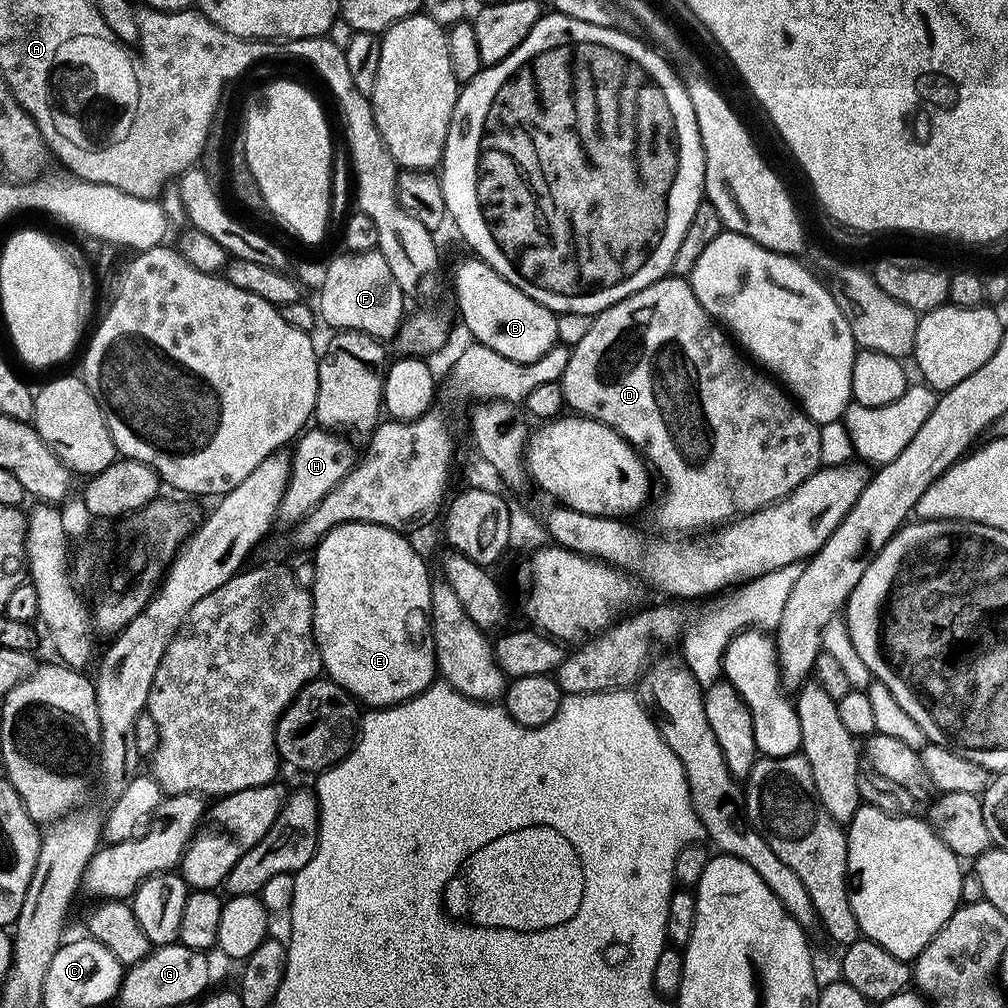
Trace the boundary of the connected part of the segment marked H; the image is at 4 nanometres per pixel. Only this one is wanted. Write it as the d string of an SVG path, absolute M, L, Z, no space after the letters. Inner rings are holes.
M312 426L295 441L291 451L292 473L280 503L278 516L281 521L284 519L288 526L294 526L302 517L310 514L310 510L314 510L314 506L318 506L318 502L322 502L322 498L326 498L326 494L330 494L330 490L342 482L342 478L346 478L358 459L358 452L352 449L348 440L351 439L327 428Z

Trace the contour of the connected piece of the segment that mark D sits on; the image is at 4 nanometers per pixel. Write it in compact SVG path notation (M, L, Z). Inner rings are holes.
M671 274L664 276L650 286L622 298L617 304L611 304L606 310L596 313L589 324L592 325L581 334L580 341L574 346L571 345L570 362L566 362L564 377L558 381L564 392L564 403L573 413L613 428L655 471L656 468L660 471L660 480L664 483L664 497L656 504L656 524L664 531L661 533L700 534L705 530L715 530L740 519L741 516L749 516L751 512L785 500L794 489L802 486L802 482L806 482L806 478L810 478L822 467L819 458L821 425L814 423L799 403L771 375L765 374L755 363L745 359L741 349L730 339L729 333L713 320L702 302L698 302L691 283L685 277Z

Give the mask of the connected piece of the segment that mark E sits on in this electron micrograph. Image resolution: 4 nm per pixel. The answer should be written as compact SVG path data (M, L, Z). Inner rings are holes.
M339 524L314 549L316 577L312 587L312 629L320 647L327 679L342 686L369 709L393 708L422 694L437 679L432 635L431 586L428 564L416 553L403 531L381 524Z

